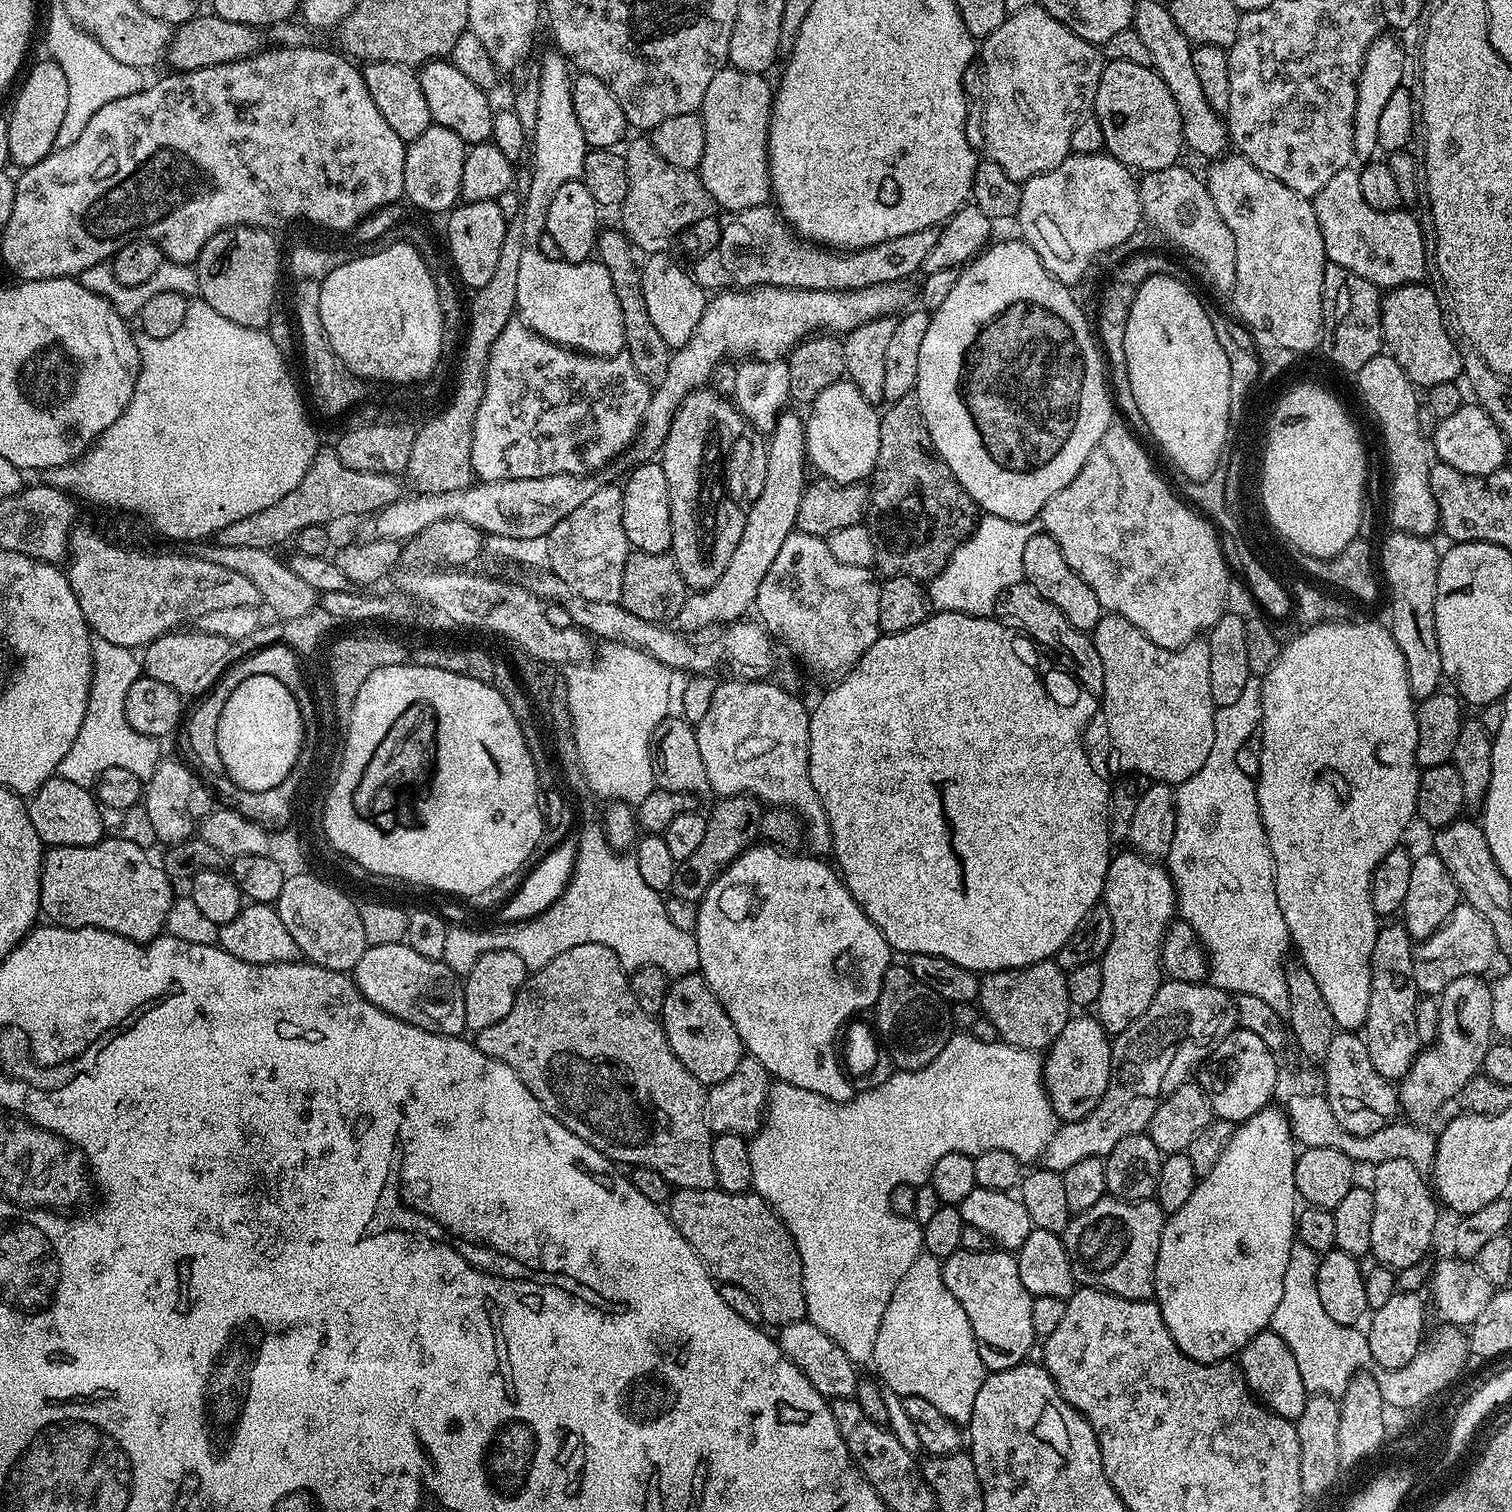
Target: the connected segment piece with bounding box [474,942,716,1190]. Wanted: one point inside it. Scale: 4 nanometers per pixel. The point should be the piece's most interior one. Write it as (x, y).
(576, 1036)

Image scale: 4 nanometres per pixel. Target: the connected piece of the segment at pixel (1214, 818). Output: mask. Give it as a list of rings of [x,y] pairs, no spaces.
[[[1253,678],[1246,682],[1242,694],[1233,702],[1231,706],[1217,708],[1214,718],[1214,746],[1210,750],[1210,755],[1206,757],[1206,762],[1202,762],[1202,770],[1194,774],[1186,782],[1182,782],[1175,789],[1176,794],[1176,829],[1174,830],[1174,842],[1170,842],[1170,850],[1166,857],[1166,867],[1168,875],[1172,878],[1172,885],[1176,888],[1176,911],[1179,919],[1189,924],[1195,930],[1196,936],[1203,945],[1203,951],[1207,953],[1206,967],[1207,979],[1222,991],[1241,996],[1242,994],[1254,994],[1266,1006],[1270,1006],[1279,1016],[1287,1017],[1290,1010],[1290,990],[1286,990],[1286,959],[1284,955],[1290,952],[1290,937],[1286,918],[1282,918],[1282,906],[1278,906],[1278,894],[1276,893],[1276,867],[1272,861],[1272,851],[1266,838],[1264,823],[1260,817],[1260,807],[1256,797],[1256,781],[1251,776],[1242,774],[1238,770],[1238,750],[1246,738],[1257,735],[1260,726],[1260,715],[1262,714],[1262,702],[1260,701],[1260,680]]]

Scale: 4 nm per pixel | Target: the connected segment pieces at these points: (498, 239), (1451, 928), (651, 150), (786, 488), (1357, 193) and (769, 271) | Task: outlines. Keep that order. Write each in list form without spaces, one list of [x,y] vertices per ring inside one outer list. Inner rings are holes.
[[[495,200],[482,202],[460,202],[447,213],[448,252],[452,255],[452,264],[459,283],[469,290],[486,285],[493,277],[498,254],[501,253],[502,240],[506,235],[508,221]]]
[[[1457,903],[1444,925],[1433,936],[1419,941],[1415,949],[1412,961],[1417,993],[1439,994],[1450,986],[1450,982],[1454,982],[1454,978],[1487,973],[1495,956],[1498,956],[1498,949],[1494,926],[1490,926],[1490,922],[1486,922],[1486,918],[1470,905]]]
[[[651,139],[631,140],[627,141],[627,144],[629,143],[628,149],[623,149],[622,152],[626,162],[628,189],[623,204],[619,205],[618,208],[621,224],[619,227],[639,251],[640,248],[644,251],[644,254],[663,252],[671,249],[672,239],[679,232],[686,231],[691,224],[696,224],[699,220],[708,220],[712,215],[717,215],[718,209],[714,198],[710,198],[710,190],[706,190],[706,186],[702,186],[700,177],[695,171],[679,168],[670,162],[666,162],[666,158],[662,158],[662,154],[658,154],[658,150],[653,146]]]
[[[792,411],[780,413],[774,430],[767,439],[766,487],[762,489],[758,499],[747,505],[742,538],[738,538],[738,546],[734,549],[726,570],[722,570],[722,578],[718,578],[718,582],[714,582],[714,586],[709,588],[689,591],[688,597],[682,602],[682,610],[678,610],[674,624],[685,634],[701,632],[705,628],[747,617],[753,611],[762,578],[766,578],[774,558],[778,558],[782,542],[786,542],[786,538],[796,528],[798,506],[806,487],[804,464],[806,468],[808,447],[804,437],[805,421],[801,413],[799,416]]]
[[[1355,167],[1344,168],[1334,174],[1334,178],[1330,178],[1330,182],[1317,191],[1312,200],[1318,230],[1322,230],[1327,263],[1346,266],[1346,270],[1354,270],[1358,278],[1366,278],[1366,282],[1381,290],[1423,281],[1424,267],[1430,264],[1430,252],[1424,249],[1424,232],[1419,222],[1408,210],[1374,210],[1374,206],[1362,198],[1359,177]]]
[[[771,203],[759,204],[753,208],[747,208],[741,212],[735,213],[731,217],[732,220],[724,229],[720,232],[720,241],[716,244],[716,249],[713,252],[708,252],[705,256],[700,256],[696,260],[696,265],[691,265],[690,271],[692,276],[697,282],[703,286],[706,290],[731,290],[733,288],[760,288],[763,284],[769,284],[775,288],[801,288],[802,290],[834,290],[835,292],[853,292],[859,288],[865,288],[866,286],[878,286],[879,284],[885,284],[886,282],[892,282],[894,280],[906,280],[915,277],[915,272],[918,273],[923,269],[926,262],[926,254],[930,254],[930,249],[934,247],[934,242],[938,242],[940,237],[939,231],[936,228],[923,228],[922,230],[914,230],[914,234],[902,234],[898,238],[890,238],[886,242],[878,242],[874,246],[869,248],[858,248],[855,250],[833,250],[827,246],[821,246],[812,243],[811,240],[801,238],[796,233],[796,229],[780,215],[779,211]]]

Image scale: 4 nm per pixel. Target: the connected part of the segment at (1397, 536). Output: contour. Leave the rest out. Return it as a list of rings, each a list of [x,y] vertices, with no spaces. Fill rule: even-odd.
[[[1389,531],[1389,536],[1378,546],[1378,568],[1382,573],[1383,583],[1388,583],[1388,596],[1392,599],[1392,624],[1390,631],[1394,642],[1398,642],[1398,650],[1402,650],[1402,658],[1406,662],[1406,678],[1410,682],[1413,701],[1419,702],[1430,698],[1441,691],[1440,680],[1445,679],[1442,670],[1442,654],[1438,654],[1438,634],[1434,630],[1434,598],[1438,594],[1438,566],[1441,553],[1436,552],[1433,542],[1427,536],[1415,536],[1409,532]]]

